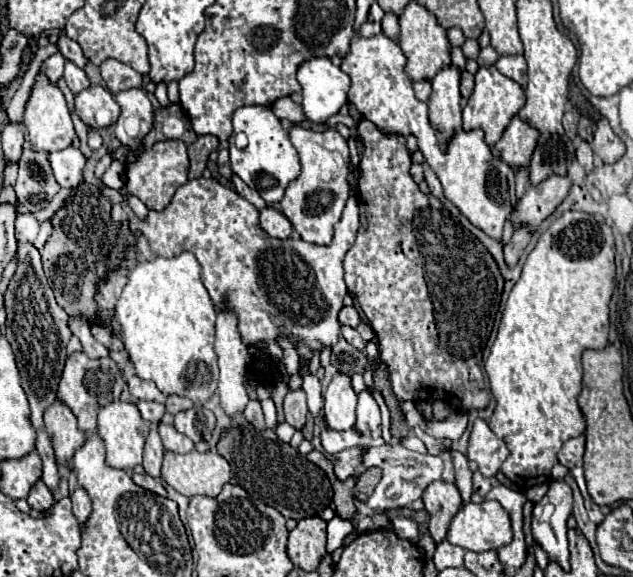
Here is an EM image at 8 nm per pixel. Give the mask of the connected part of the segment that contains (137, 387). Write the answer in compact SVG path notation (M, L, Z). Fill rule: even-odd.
M136 374L130 376L126 380L128 388L130 388L130 394L136 396L138 400L154 400L154 402L164 402L166 396L156 388L154 382L146 382L146 380L140 380Z

